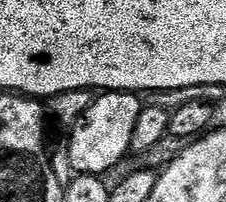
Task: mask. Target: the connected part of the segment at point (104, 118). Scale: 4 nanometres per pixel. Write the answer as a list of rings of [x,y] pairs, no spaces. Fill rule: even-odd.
[[[107,91],[95,98],[88,113],[84,113],[82,120],[69,132],[70,163],[77,174],[101,177],[131,154],[132,133],[144,106],[143,100],[138,99],[141,98],[129,91]]]

